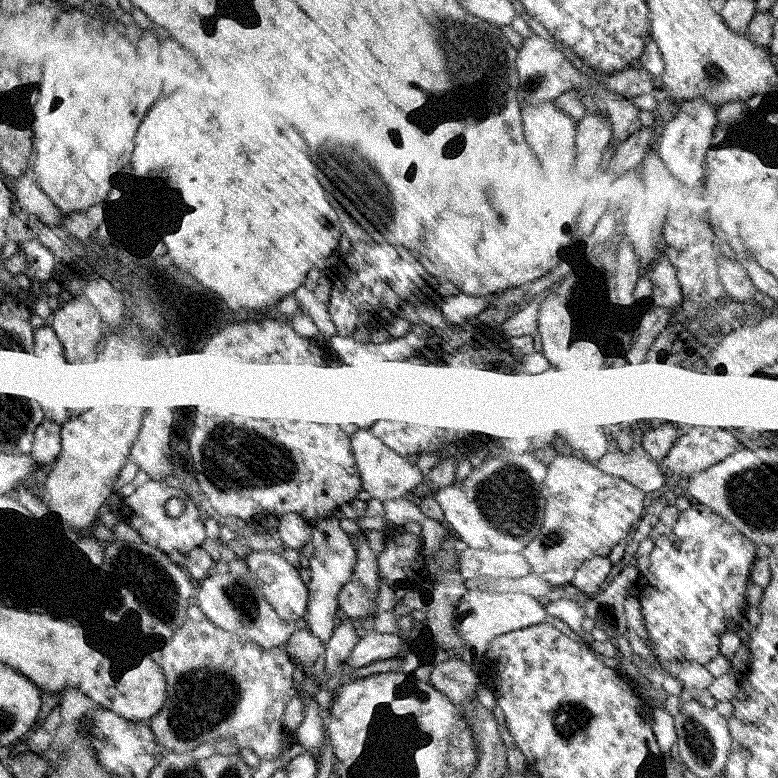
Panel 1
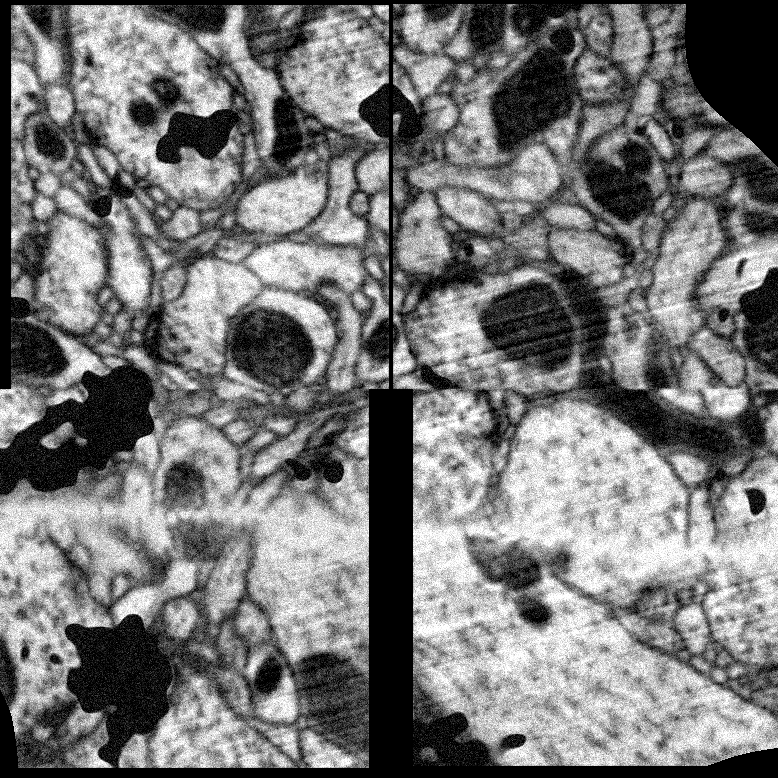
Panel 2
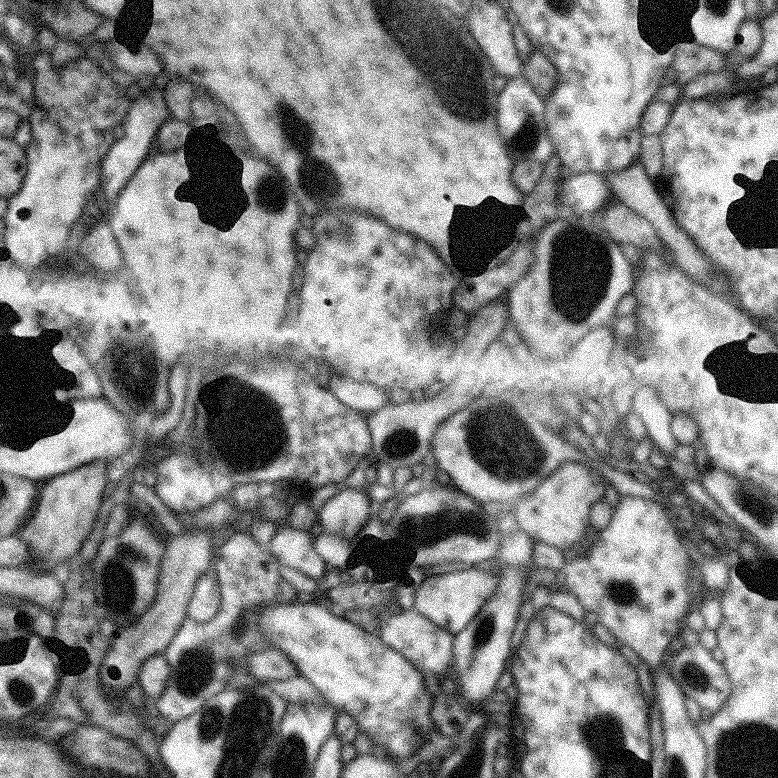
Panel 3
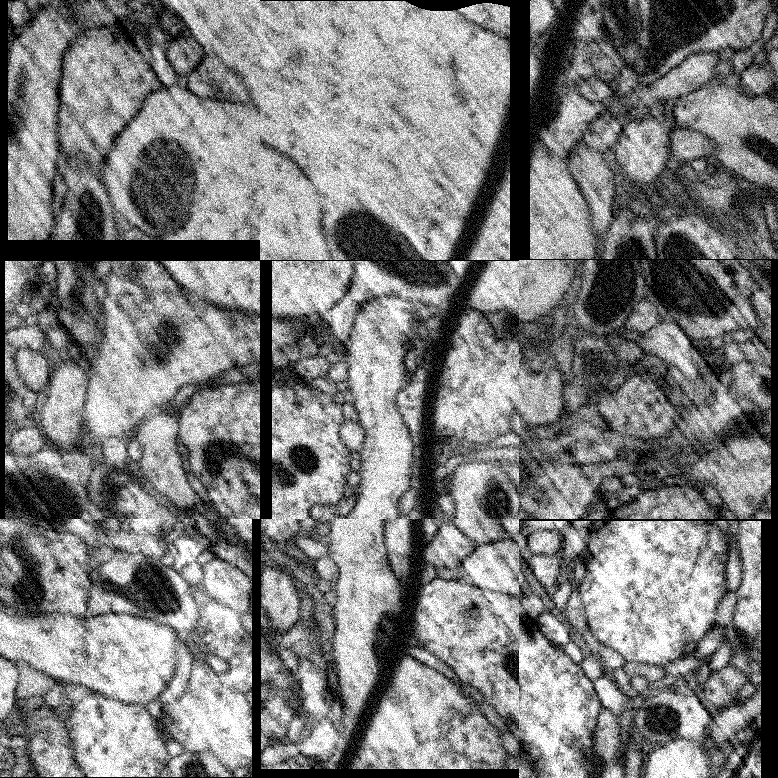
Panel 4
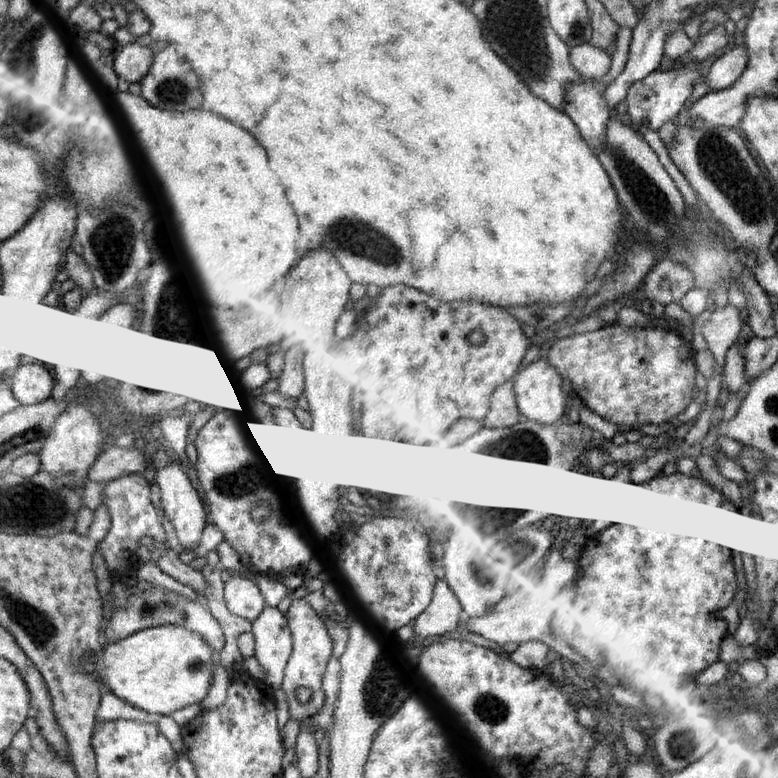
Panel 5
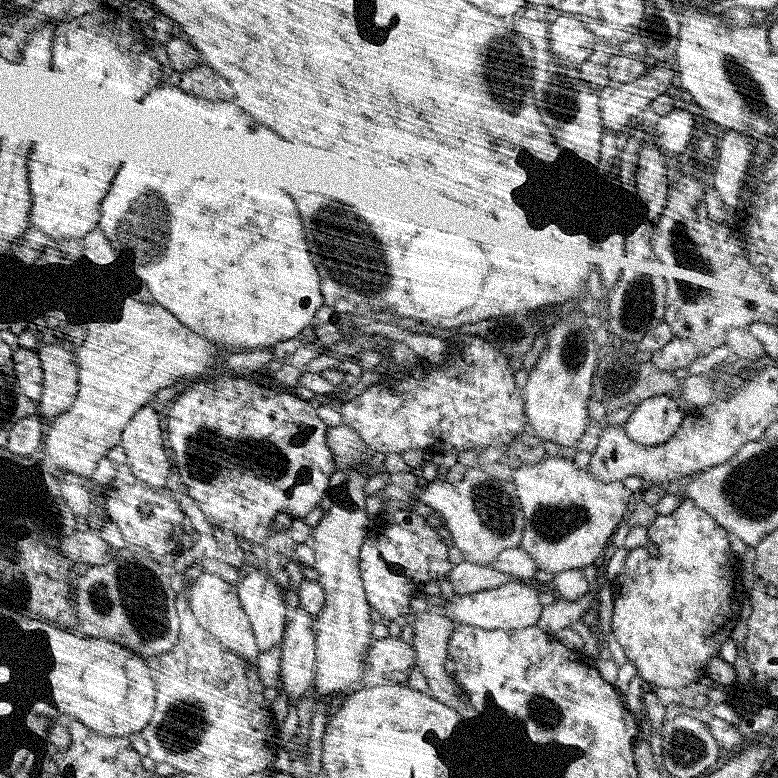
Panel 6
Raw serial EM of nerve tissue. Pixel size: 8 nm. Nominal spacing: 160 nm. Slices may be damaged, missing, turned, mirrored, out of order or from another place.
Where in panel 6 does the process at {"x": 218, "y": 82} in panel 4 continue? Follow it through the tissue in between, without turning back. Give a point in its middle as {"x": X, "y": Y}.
{"x": 206, "y": 83}

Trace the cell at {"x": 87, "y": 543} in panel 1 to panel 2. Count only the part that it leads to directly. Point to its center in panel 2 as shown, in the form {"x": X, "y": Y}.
{"x": 701, "y": 176}

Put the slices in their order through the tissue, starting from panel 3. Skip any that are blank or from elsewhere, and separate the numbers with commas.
3, 2, 1, 6, 4, 5

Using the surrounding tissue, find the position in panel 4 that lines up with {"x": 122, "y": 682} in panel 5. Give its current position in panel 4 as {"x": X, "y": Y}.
{"x": 105, "y": 669}

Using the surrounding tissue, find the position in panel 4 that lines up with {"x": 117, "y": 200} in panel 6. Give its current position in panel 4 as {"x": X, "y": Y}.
{"x": 137, "y": 160}

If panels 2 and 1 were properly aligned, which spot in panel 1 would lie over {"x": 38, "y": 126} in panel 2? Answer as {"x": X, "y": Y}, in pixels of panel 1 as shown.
{"x": 703, "y": 741}

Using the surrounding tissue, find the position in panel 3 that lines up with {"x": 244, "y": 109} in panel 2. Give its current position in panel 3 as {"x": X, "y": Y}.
{"x": 500, "y": 694}

